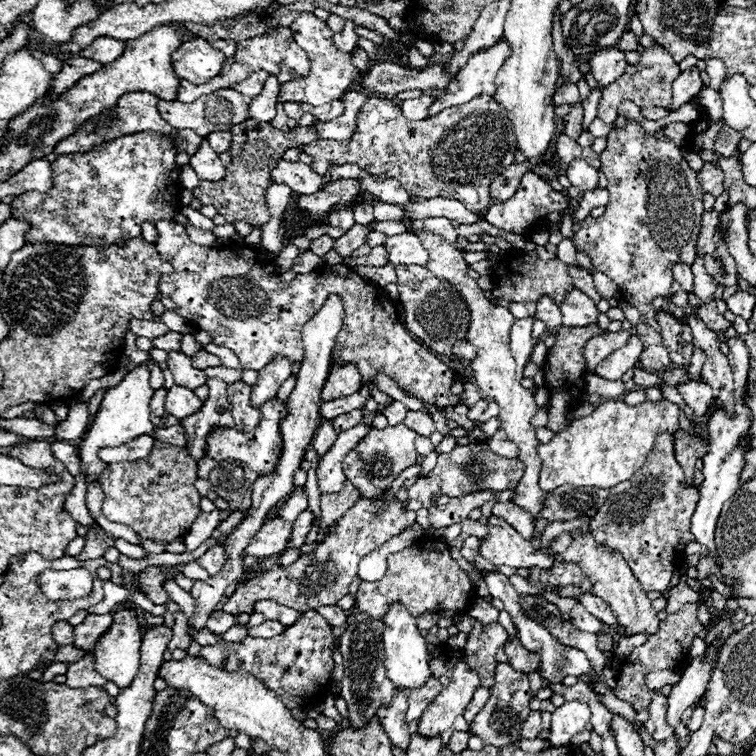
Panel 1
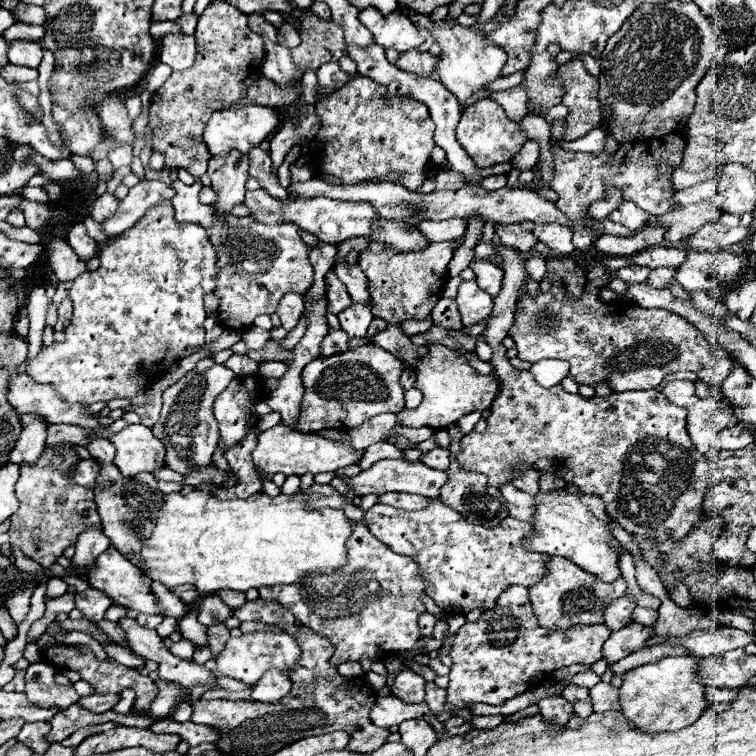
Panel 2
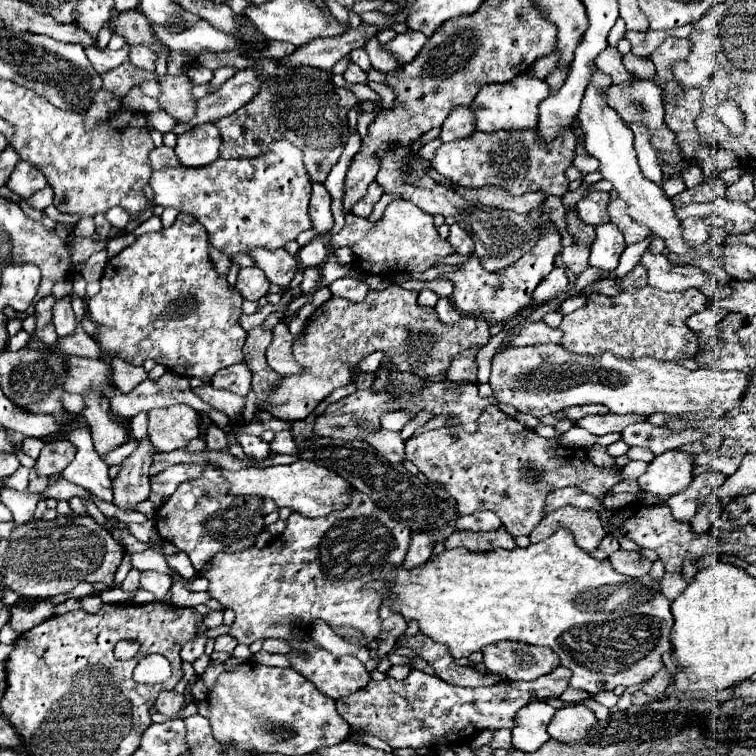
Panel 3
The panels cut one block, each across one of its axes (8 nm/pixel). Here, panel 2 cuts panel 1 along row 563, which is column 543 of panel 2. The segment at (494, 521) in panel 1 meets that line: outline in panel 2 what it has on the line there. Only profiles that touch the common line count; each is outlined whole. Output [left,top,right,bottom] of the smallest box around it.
[524,488,620,582]

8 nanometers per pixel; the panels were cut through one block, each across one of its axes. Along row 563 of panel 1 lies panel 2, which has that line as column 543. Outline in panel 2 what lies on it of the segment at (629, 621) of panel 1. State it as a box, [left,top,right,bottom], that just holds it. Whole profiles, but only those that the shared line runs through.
[530,556,626,630]

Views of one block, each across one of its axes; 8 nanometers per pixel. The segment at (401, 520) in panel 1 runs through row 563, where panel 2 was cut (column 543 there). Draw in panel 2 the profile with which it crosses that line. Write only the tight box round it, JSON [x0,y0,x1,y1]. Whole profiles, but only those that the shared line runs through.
[508,252,734,392]

